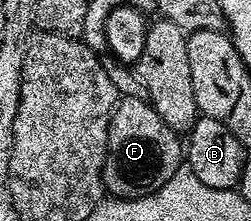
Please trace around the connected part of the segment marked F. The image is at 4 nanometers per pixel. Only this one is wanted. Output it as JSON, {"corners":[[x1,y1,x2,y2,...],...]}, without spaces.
{"corners":[[118,98,109,122,107,157,101,170,101,180,105,182,106,192,118,199,138,199,155,193,163,185,167,185,167,181,171,181,173,174,183,166,183,143,177,139,180,139,178,132,170,129,163,121,163,117,155,113,148,99]]}

